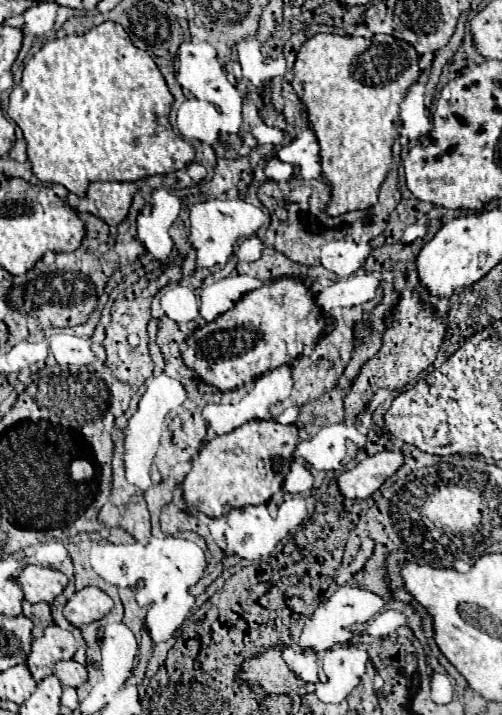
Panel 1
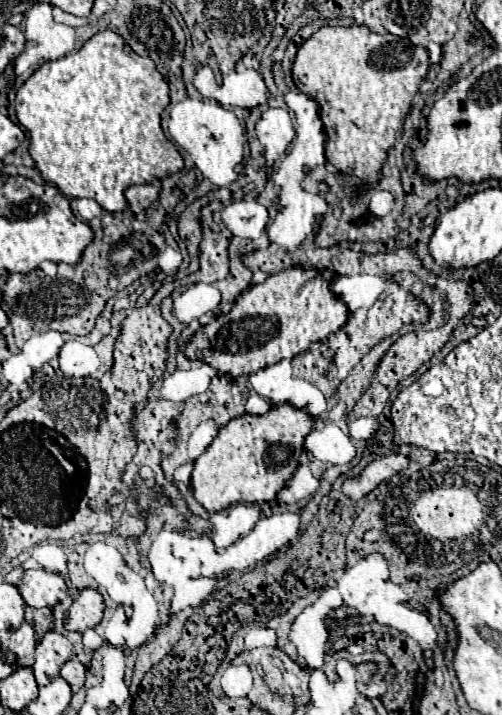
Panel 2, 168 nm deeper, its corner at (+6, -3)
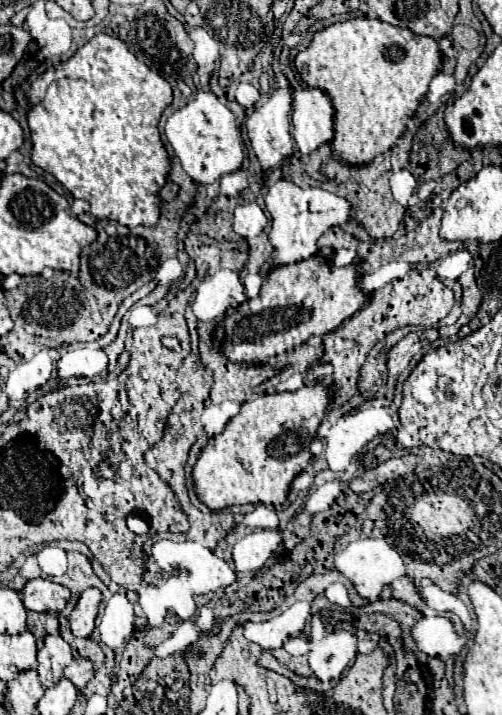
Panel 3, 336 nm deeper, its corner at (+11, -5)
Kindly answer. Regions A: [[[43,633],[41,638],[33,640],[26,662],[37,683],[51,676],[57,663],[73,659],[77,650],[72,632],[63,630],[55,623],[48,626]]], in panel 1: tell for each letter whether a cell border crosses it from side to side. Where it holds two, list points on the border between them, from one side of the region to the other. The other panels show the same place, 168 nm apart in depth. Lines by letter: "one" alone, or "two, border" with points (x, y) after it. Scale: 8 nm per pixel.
A: one

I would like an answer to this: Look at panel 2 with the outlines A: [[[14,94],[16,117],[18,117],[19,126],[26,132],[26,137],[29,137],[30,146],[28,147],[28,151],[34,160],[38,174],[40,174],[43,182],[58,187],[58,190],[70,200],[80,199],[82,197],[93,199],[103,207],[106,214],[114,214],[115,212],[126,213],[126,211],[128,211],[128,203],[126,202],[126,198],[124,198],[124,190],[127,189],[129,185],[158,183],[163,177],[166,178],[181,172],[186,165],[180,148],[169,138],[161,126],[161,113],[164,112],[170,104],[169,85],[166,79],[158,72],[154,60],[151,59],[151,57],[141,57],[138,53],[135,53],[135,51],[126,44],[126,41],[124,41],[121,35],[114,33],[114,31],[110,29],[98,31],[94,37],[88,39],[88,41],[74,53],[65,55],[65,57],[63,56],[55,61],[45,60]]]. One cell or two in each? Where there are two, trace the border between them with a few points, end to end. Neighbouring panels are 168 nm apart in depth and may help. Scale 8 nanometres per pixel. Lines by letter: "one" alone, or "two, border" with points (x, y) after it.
A: one

